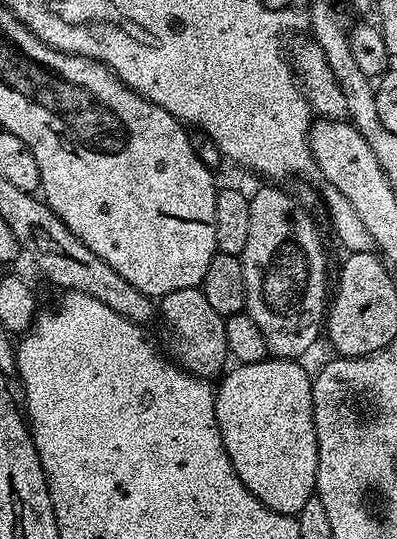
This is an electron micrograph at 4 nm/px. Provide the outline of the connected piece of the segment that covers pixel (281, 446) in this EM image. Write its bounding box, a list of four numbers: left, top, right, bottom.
[215,356,317,516]

